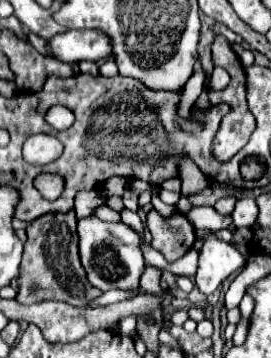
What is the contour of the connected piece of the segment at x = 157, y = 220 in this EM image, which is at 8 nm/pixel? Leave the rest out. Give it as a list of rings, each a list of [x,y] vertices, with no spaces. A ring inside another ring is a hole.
[[[155,208],[147,214],[147,226],[153,234],[151,246],[159,250],[167,262],[175,262],[195,242],[195,228],[185,218],[185,214],[175,212],[171,216],[161,216]]]

